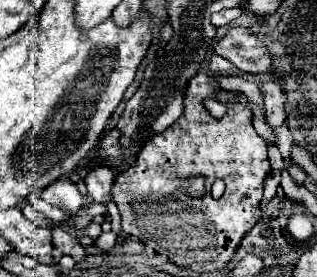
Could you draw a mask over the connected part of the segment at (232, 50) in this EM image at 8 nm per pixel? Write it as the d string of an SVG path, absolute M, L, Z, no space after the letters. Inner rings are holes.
M232 27L214 43L214 53L232 61L240 71L254 75L264 73L272 63L272 55L264 39L248 27Z

